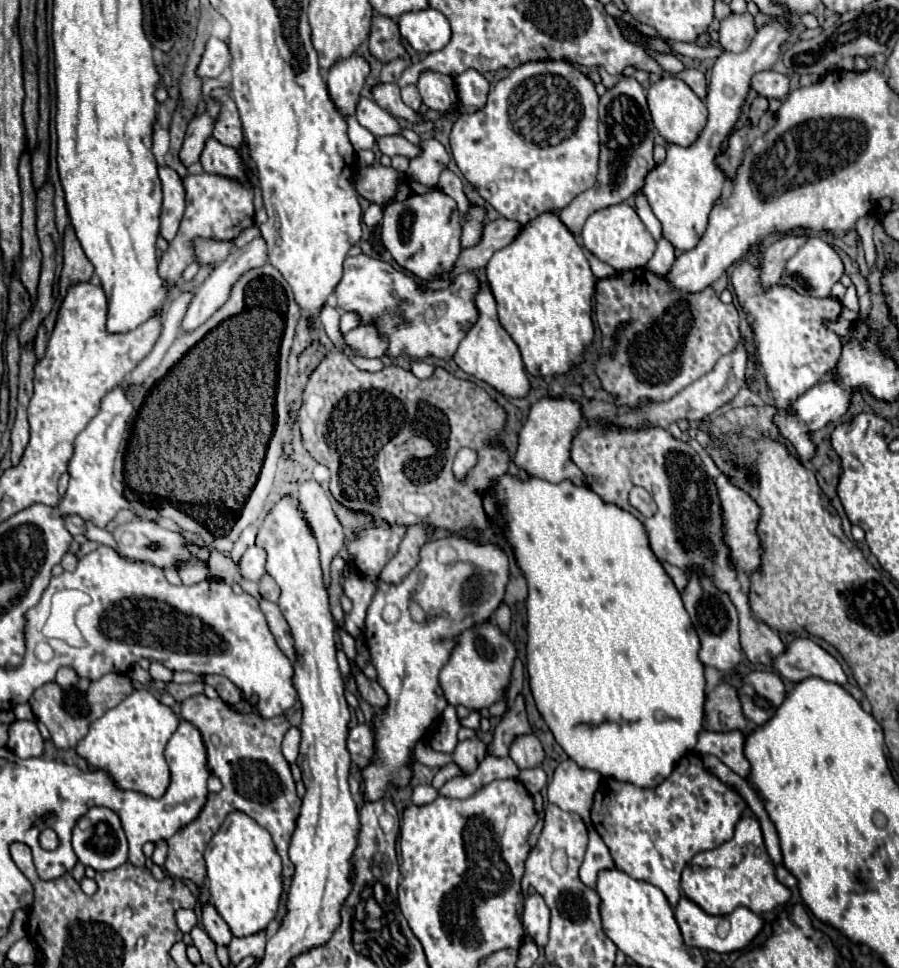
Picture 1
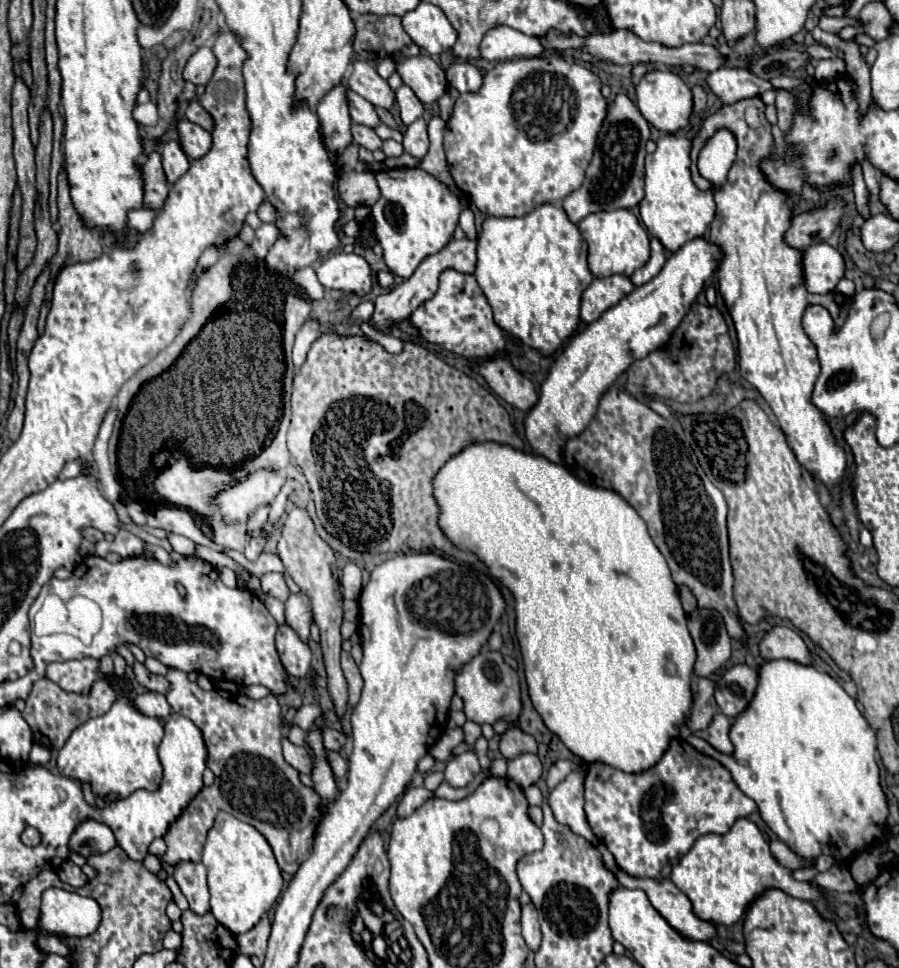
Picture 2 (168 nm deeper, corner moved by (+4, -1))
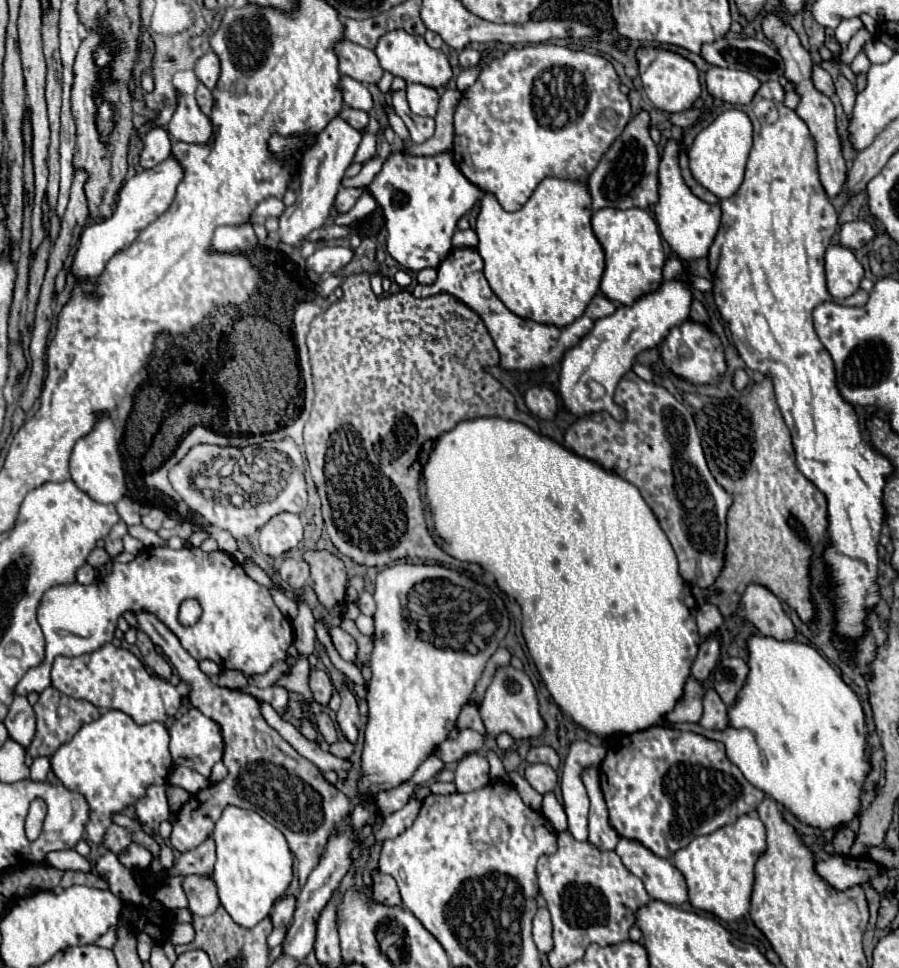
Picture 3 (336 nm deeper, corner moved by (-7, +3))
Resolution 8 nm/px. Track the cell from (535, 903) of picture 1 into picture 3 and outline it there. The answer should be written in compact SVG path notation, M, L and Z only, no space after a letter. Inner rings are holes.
M539 908L532 922L532 935L539 952L551 950L551 918L547 908Z

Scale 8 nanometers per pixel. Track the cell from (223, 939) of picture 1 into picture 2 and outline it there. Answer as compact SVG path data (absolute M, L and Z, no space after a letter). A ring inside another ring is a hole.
M178 862L174 866L174 880L178 882L182 894L190 902L190 910L196 914L206 914L208 906L208 886L206 870L202 862Z

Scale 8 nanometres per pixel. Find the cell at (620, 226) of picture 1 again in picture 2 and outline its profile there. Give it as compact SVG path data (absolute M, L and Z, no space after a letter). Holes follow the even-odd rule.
M614 210L614 212L596 212L588 214L578 224L584 240L588 242L588 266L594 278L608 278L612 274L632 276L632 272L644 266L650 258L650 240L646 228L638 222L638 218L630 210Z

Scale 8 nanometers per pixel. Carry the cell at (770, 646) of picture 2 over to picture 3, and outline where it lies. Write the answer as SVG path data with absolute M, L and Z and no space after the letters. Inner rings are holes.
M751 584L741 600L745 608L745 616L757 626L763 636L771 636L775 640L795 640L797 630L793 622L785 616L781 602L767 588Z

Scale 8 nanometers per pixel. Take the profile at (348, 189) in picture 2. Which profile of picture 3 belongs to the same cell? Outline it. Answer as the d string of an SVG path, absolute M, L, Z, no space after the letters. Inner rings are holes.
M361 186L361 188L341 188L337 192L337 198L335 198L335 208L345 214L347 210L351 210L355 206L355 202L359 200L359 196L363 192L369 192L369 188L367 186Z

